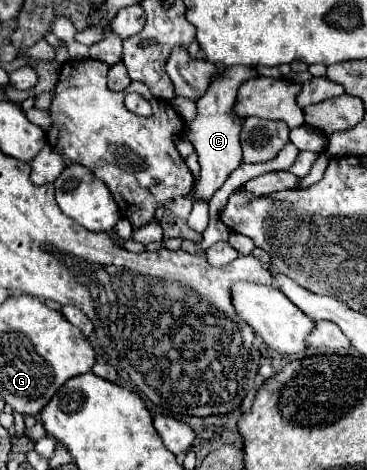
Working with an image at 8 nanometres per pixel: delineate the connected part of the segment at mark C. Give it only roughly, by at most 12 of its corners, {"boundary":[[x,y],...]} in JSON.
{"boundary":[[244,65],[212,77],[184,133],[200,157],[192,199],[210,201],[242,163],[234,111]]}

